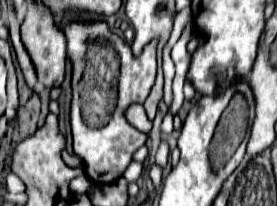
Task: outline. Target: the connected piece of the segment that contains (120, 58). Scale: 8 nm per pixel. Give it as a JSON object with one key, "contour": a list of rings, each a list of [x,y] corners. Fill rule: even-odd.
{"contour":[[[69,22],[65,24],[65,36],[67,40],[83,40],[83,42],[99,42],[99,46],[95,44],[93,48],[85,48],[77,52],[77,58],[73,58],[73,104],[71,104],[71,130],[73,130],[73,150],[79,158],[83,158],[85,162],[85,172],[87,176],[97,182],[97,184],[111,184],[113,180],[117,180],[127,164],[131,162],[133,152],[143,146],[147,142],[147,134],[135,130],[123,116],[125,108],[127,108],[127,96],[147,96],[153,82],[155,82],[155,72],[157,72],[157,60],[155,60],[155,46],[147,46],[143,50],[141,56],[133,58],[133,52],[129,48],[129,44],[125,44],[119,36],[111,34],[105,22],[95,22],[95,24],[83,24],[83,22]],[[109,46],[113,48],[113,54],[109,54],[109,62],[107,58],[103,58],[109,50]]]}

